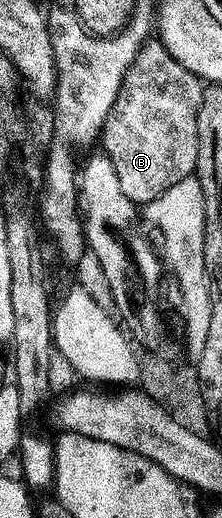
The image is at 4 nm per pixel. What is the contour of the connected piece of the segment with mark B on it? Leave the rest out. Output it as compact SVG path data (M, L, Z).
M158 38L148 40L127 71L125 82L117 94L117 102L113 102L113 110L103 128L101 145L102 151L111 159L113 170L117 170L125 198L129 198L135 205L151 204L161 198L165 190L173 190L177 182L185 182L185 178L196 175L195 167L199 157L197 114L201 114L204 87L204 81L185 70L185 66L181 66L181 62L169 54L167 47Z

